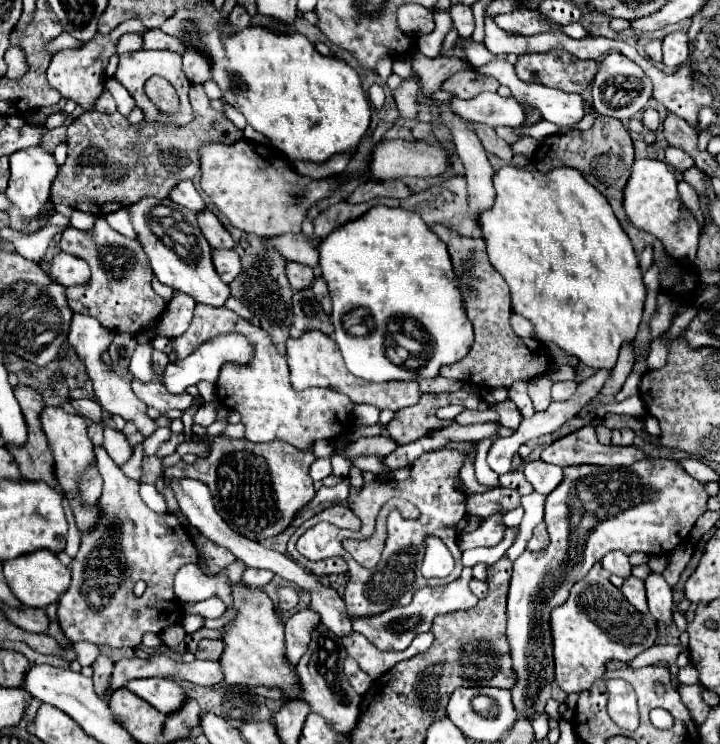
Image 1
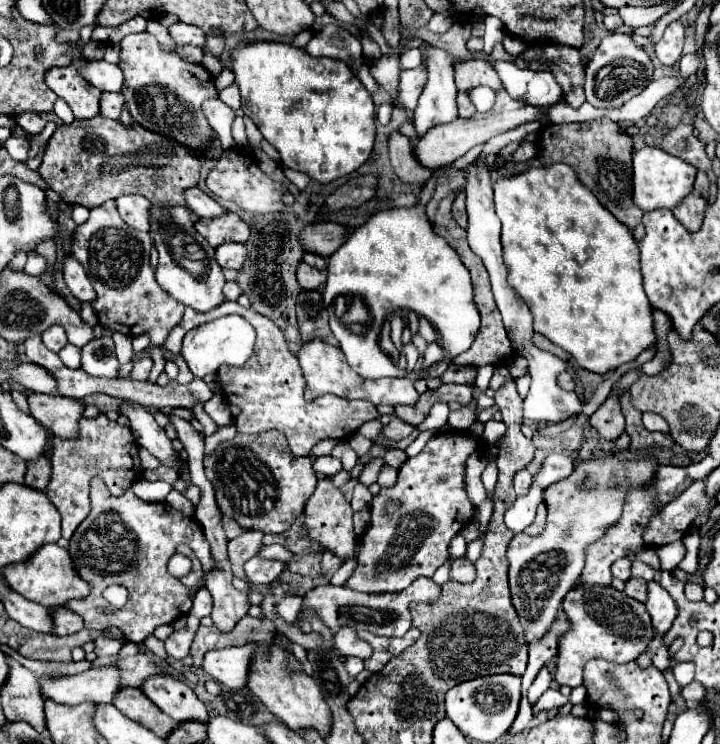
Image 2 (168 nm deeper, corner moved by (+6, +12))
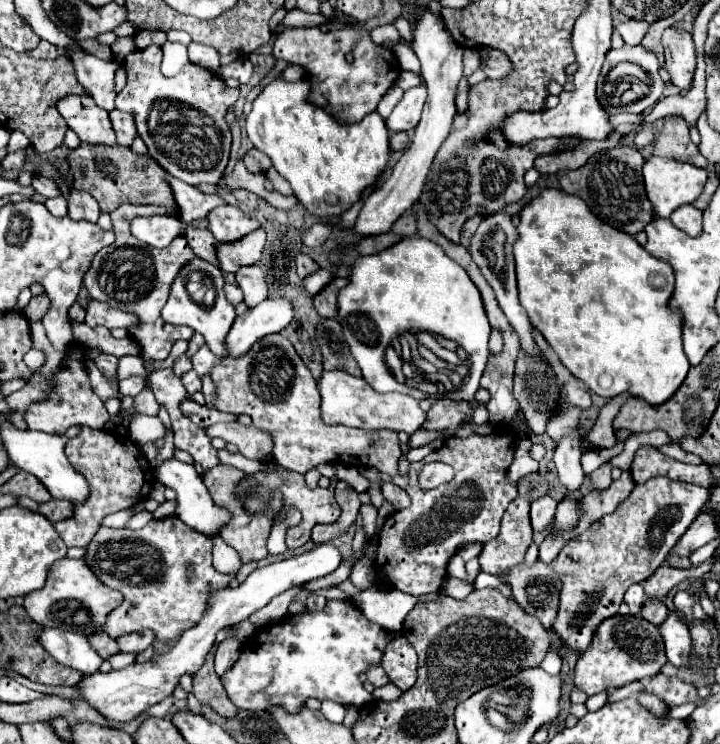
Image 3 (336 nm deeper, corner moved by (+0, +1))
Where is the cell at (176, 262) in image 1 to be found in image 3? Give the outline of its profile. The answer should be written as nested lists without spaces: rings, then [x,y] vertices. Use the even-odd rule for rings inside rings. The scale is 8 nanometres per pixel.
[[[194,257],[190,263],[186,263],[174,283],[172,283],[172,289],[170,289],[170,297],[162,309],[162,317],[164,321],[168,323],[176,323],[176,325],[188,325],[192,327],[194,331],[202,333],[204,339],[206,339],[206,345],[216,353],[216,355],[226,355],[226,349],[224,349],[224,337],[226,333],[230,331],[234,319],[236,319],[236,313],[234,313],[234,307],[228,303],[226,295],[224,295],[224,277],[222,277],[222,271],[200,259],[200,257]],[[190,283],[196,283],[196,289],[190,293]]]

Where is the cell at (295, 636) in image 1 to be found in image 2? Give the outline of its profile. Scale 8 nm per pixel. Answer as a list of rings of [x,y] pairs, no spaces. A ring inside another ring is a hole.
[[[418,578],[406,590],[392,592],[392,594],[362,594],[346,586],[322,584],[304,596],[304,606],[314,606],[322,622],[334,630],[338,626],[350,626],[354,630],[362,628],[378,636],[404,636],[412,626],[408,604],[410,602],[436,602],[438,596],[440,596],[440,586],[434,584],[432,578]]]

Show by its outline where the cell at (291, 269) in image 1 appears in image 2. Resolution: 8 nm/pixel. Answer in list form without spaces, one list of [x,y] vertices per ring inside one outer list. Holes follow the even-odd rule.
[[[302,262],[298,266],[298,284],[304,290],[320,290],[326,284],[326,270],[320,272],[320,270]]]

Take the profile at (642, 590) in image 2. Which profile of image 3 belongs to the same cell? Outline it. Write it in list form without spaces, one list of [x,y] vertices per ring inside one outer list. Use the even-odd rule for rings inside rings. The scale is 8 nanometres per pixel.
[[[646,599],[644,605],[642,605],[642,611],[640,611],[640,613],[642,613],[642,617],[648,619],[650,623],[660,625],[662,619],[666,619],[668,609],[666,609],[666,605],[664,605],[662,601],[658,601],[658,599]]]

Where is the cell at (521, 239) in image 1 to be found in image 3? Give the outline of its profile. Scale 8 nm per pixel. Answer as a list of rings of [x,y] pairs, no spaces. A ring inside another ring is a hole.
[[[546,187],[542,189],[542,193],[532,199],[528,205],[522,207],[520,211],[520,223],[516,225],[516,231],[518,231],[518,239],[514,241],[514,259],[516,259],[516,277],[518,277],[518,291],[520,291],[520,303],[522,307],[526,309],[532,325],[546,337],[548,345],[558,353],[562,365],[566,365],[570,369],[570,373],[574,377],[578,377],[580,381],[584,381],[594,393],[610,399],[618,393],[624,393],[624,391],[630,391],[634,397],[642,397],[646,399],[650,405],[658,405],[658,403],[664,403],[666,399],[670,399],[676,389],[682,385],[682,381],[686,379],[686,373],[690,369],[690,363],[688,363],[688,357],[684,355],[682,351],[682,337],[680,337],[680,315],[672,313],[668,309],[668,299],[672,295],[672,289],[674,289],[674,273],[672,273],[672,267],[662,263],[660,259],[654,259],[652,255],[648,255],[634,237],[626,235],[624,231],[618,231],[610,225],[606,225],[602,219],[598,219],[590,209],[588,205],[576,197],[576,195],[570,195],[562,189],[554,189],[554,187]]]

